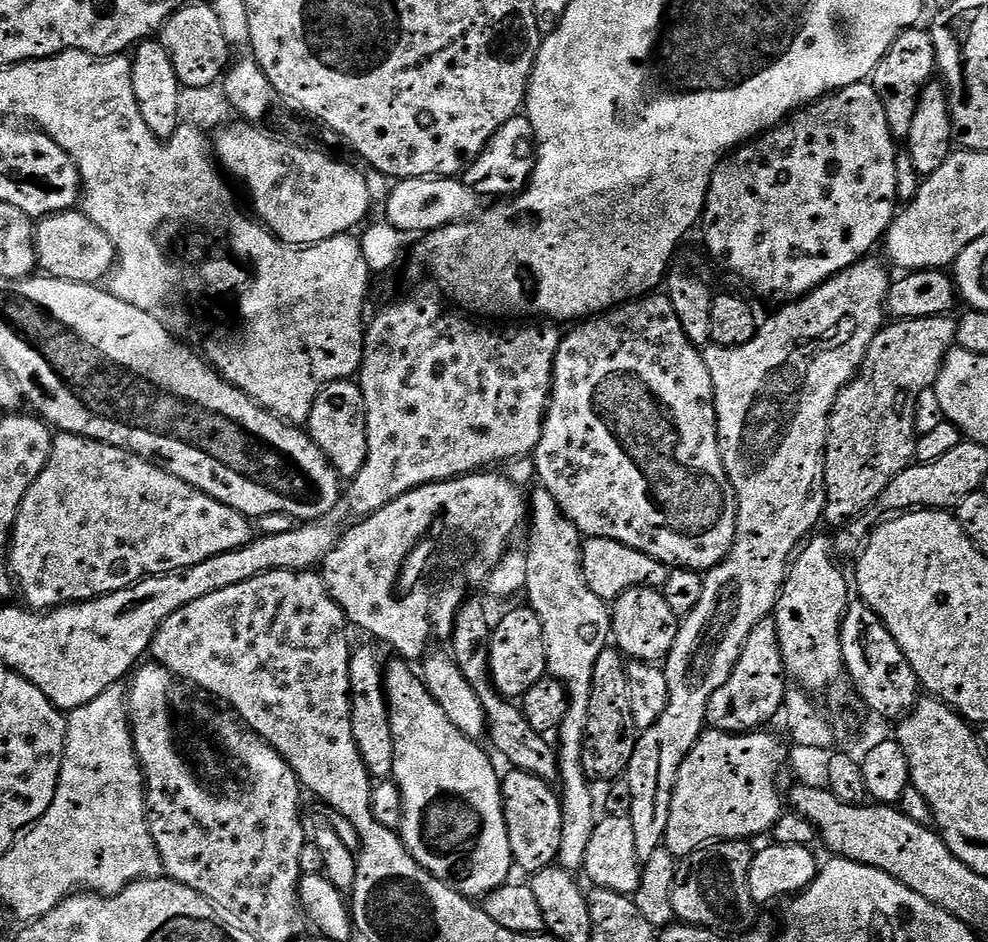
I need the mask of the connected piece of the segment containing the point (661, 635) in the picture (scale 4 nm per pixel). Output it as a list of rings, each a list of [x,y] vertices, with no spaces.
[[[651,586],[626,590],[611,605],[611,639],[625,657],[632,660],[660,662],[667,657],[676,641],[678,617],[666,602],[663,591]]]

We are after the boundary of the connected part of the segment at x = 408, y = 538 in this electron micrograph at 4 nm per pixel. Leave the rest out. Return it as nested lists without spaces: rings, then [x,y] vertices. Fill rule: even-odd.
[[[419,491],[407,492],[398,499],[391,500],[379,512],[373,512],[363,517],[359,522],[356,522],[360,524],[354,525],[345,536],[343,533],[337,539],[336,545],[330,550],[330,554],[326,554],[326,558],[322,561],[322,575],[324,584],[328,588],[328,593],[331,594],[338,606],[342,606],[342,610],[348,615],[349,621],[355,627],[357,624],[358,627],[365,628],[370,635],[377,636],[380,640],[385,640],[396,651],[393,653],[399,654],[412,662],[419,661],[425,655],[422,646],[430,645],[422,644],[422,634],[412,634],[412,622],[406,622],[406,628],[404,628],[404,616],[396,616],[394,618],[390,588],[392,588],[392,582],[396,578],[400,560],[404,558],[408,548],[412,546],[412,538],[416,538],[418,530],[422,530],[422,524],[420,524],[422,522],[422,514],[416,514],[416,500],[419,496]]]

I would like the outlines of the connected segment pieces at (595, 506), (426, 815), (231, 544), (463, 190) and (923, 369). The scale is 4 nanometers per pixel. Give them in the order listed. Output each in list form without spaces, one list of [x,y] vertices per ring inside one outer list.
[[[656,294],[621,303],[607,312],[593,315],[577,323],[573,327],[576,329],[561,339],[552,371],[552,398],[548,402],[548,412],[544,415],[542,438],[534,453],[536,476],[539,483],[546,490],[550,490],[550,494],[554,494],[560,509],[576,523],[585,537],[601,536],[617,540],[650,558],[659,560],[665,566],[692,568],[695,572],[703,573],[721,564],[736,541],[736,495],[726,474],[726,466],[722,462],[710,370],[706,366],[701,349],[693,345],[683,332],[682,322],[679,321],[667,295],[652,295]]]
[[[392,658],[389,664],[384,668],[384,694],[388,698],[388,713],[390,714],[390,726],[392,727],[392,737],[394,738],[394,766],[392,767],[392,776],[395,784],[399,788],[400,799],[402,801],[402,819],[398,825],[398,835],[404,841],[404,847],[408,853],[417,860],[422,867],[432,876],[446,881],[469,898],[484,898],[489,892],[494,891],[509,883],[508,875],[514,872],[514,863],[510,848],[510,837],[507,834],[506,818],[504,817],[503,794],[501,792],[501,773],[496,773],[496,768],[492,765],[492,760],[479,747],[477,741],[471,740],[450,718],[446,718],[446,710],[434,702],[430,690],[424,685],[423,679],[419,675],[412,673],[413,665],[404,658]]]
[[[60,432],[52,441],[52,453],[46,462],[46,466],[42,470],[42,474],[38,474],[38,478],[30,486],[30,490],[26,490],[26,494],[20,503],[20,509],[16,515],[16,523],[12,526],[12,539],[10,541],[10,568],[14,573],[15,579],[18,581],[18,588],[24,591],[23,603],[32,610],[51,610],[59,608],[65,604],[75,604],[81,600],[93,600],[99,596],[105,596],[111,592],[117,592],[123,588],[128,588],[131,584],[136,584],[140,580],[147,580],[150,576],[161,576],[167,572],[174,570],[182,570],[186,566],[198,566],[198,562],[206,562],[206,558],[214,558],[214,554],[226,554],[226,550],[238,550],[245,548],[247,544],[252,543],[254,539],[254,524],[249,517],[243,516],[238,510],[234,510],[230,506],[226,506],[221,500],[215,500],[210,494],[206,494],[202,490],[186,483],[182,478],[178,478],[174,474],[170,474],[166,469],[161,468],[159,464],[152,464],[146,458],[142,458],[138,454],[129,452],[127,448],[119,448],[113,444],[104,444],[100,440],[92,440],[88,436],[75,436],[73,432]]]
[[[423,177],[399,180],[386,202],[385,219],[407,234],[427,234],[446,225],[471,221],[478,213],[480,194],[457,177]]]
[[[951,315],[931,316],[930,318],[918,318],[917,320],[896,320],[881,328],[880,332],[870,342],[868,353],[864,355],[864,363],[860,365],[859,372],[852,377],[852,380],[841,388],[838,398],[832,407],[832,413],[828,419],[828,441],[826,442],[826,450],[824,451],[824,484],[828,487],[828,495],[824,497],[824,515],[825,521],[836,524],[835,526],[844,526],[849,522],[855,521],[857,518],[865,515],[864,511],[868,507],[875,505],[879,501],[880,495],[883,494],[892,479],[902,470],[906,470],[909,464],[913,463],[916,458],[916,442],[918,433],[916,430],[916,407],[918,406],[918,398],[927,388],[935,385],[938,374],[944,365],[944,357],[952,351],[956,344],[956,320]]]

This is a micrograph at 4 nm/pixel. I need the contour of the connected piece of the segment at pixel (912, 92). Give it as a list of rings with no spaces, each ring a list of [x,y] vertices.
[[[905,27],[904,31],[897,35],[894,43],[888,47],[885,56],[881,56],[880,63],[874,68],[875,90],[886,106],[886,114],[893,133],[902,138],[909,135],[909,128],[915,116],[920,93],[933,79],[932,71],[936,68],[936,60],[938,61],[933,33],[916,27]]]

